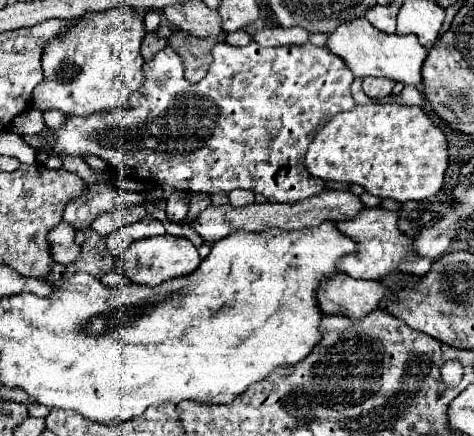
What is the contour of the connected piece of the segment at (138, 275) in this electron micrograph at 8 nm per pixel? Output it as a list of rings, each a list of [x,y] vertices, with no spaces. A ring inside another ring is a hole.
[[[175,235],[147,237],[141,241],[135,241],[119,259],[119,267],[123,269],[123,273],[139,285],[159,285],[165,279],[193,273],[199,267],[199,263],[201,263],[201,257],[197,247],[187,237],[175,237]]]

